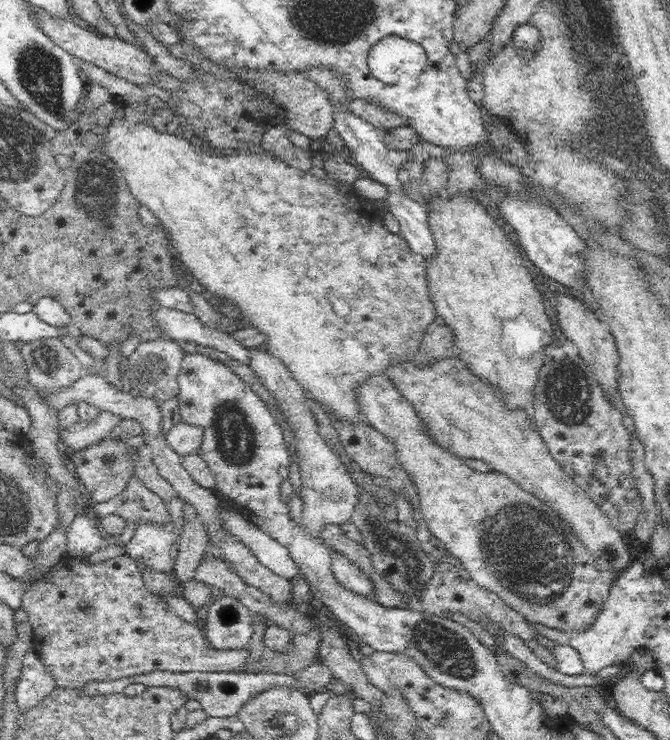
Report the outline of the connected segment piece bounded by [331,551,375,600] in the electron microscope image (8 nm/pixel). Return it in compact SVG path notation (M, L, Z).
M332 551L331 569L342 586L348 587L352 591L360 595L366 595L370 599L375 600L374 587L372 581L358 569L355 562L345 558L345 555Z

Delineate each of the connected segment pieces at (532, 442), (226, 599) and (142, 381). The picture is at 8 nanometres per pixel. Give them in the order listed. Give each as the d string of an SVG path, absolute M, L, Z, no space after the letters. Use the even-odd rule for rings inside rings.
M458 354L450 356L450 358L434 359L427 365L418 365L412 359L398 361L392 363L385 374L392 379L398 392L410 402L410 405L414 406L418 419L422 421L426 433L432 437L434 443L463 460L477 458L488 463L492 470L506 474L520 488L536 495L542 502L552 507L566 521L566 524L570 525L570 529L574 531L576 537L594 555L598 568L614 571L616 575L622 570L626 570L632 557L628 552L628 546L622 540L623 534L610 524L611 520L606 516L606 513L585 495L586 492L556 462L536 430L531 413L509 408L503 392L472 372L468 363L464 359L460 359Z
M217 594L209 605L207 619L201 623L208 643L222 650L241 649L248 646L254 632L251 616L252 612L249 608L236 597Z
M157 338L140 343L129 356L128 365L123 369L126 387L138 389L142 398L158 399L161 403L179 396L177 378L185 355L178 342L170 338Z

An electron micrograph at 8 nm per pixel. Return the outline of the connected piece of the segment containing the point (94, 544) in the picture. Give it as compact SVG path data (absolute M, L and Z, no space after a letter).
M90 514L78 515L66 530L68 538L66 556L85 559L101 548L112 545L120 545L120 547L126 545L133 538L134 531L139 526L139 524L134 524L129 520L126 523L128 526L116 538L105 535L99 526L99 522Z

